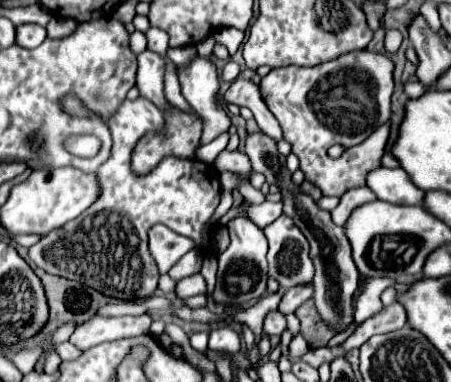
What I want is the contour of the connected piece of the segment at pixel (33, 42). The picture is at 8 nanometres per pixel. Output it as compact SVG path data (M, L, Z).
M39 24L17 26L17 44L23 48L37 48L45 40L45 28Z

